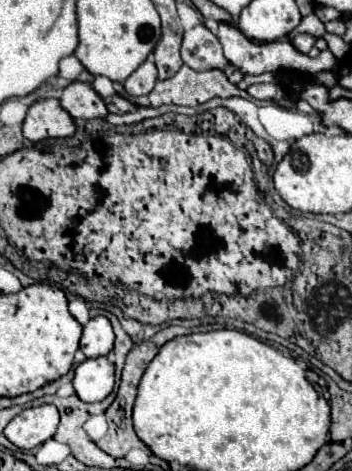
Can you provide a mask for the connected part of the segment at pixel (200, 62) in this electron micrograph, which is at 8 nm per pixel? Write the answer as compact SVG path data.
M197 25L185 31L181 45L181 59L185 65L189 65L195 71L211 67L223 69L227 65L219 39L205 25Z

